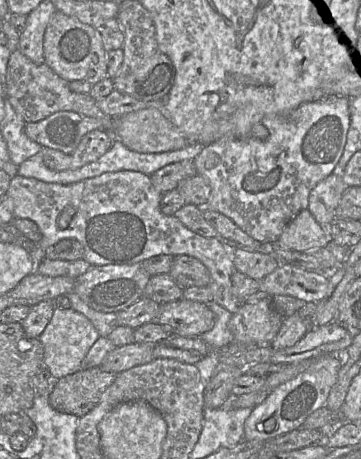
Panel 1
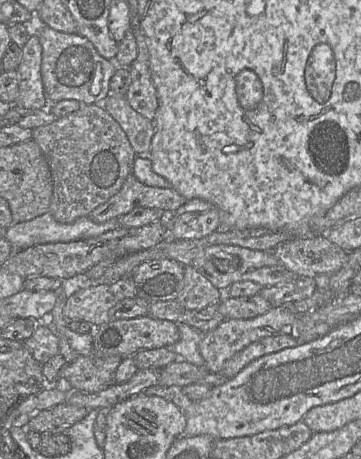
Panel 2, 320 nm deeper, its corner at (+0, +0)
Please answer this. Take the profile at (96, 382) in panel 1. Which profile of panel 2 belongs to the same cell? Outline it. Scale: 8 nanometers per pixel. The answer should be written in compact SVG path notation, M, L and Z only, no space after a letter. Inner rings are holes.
M68 403L58 404L47 410L35 413L26 429L31 429L40 434L59 434L77 422L81 421L90 410L85 407Z

